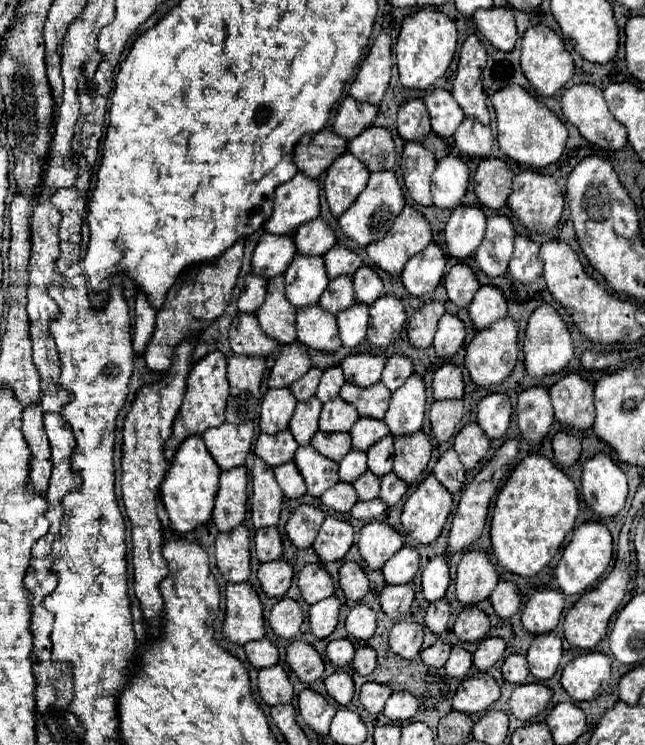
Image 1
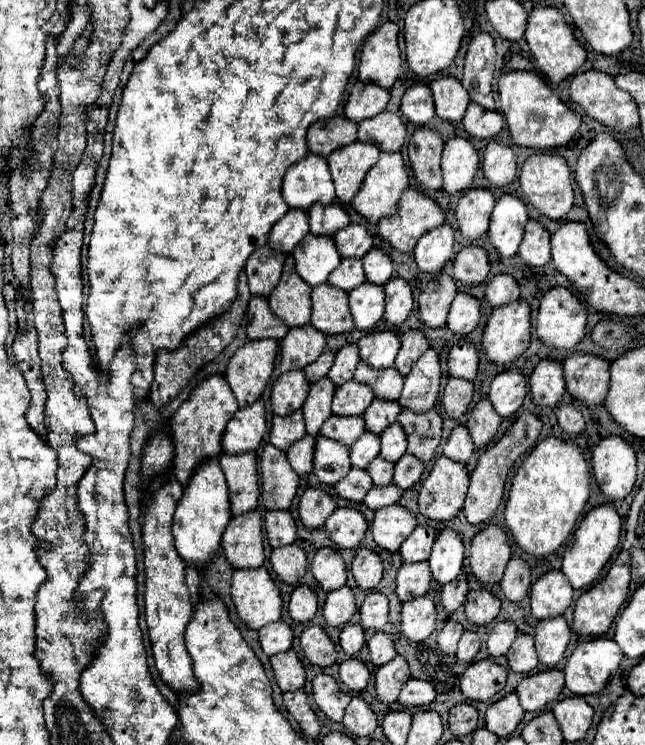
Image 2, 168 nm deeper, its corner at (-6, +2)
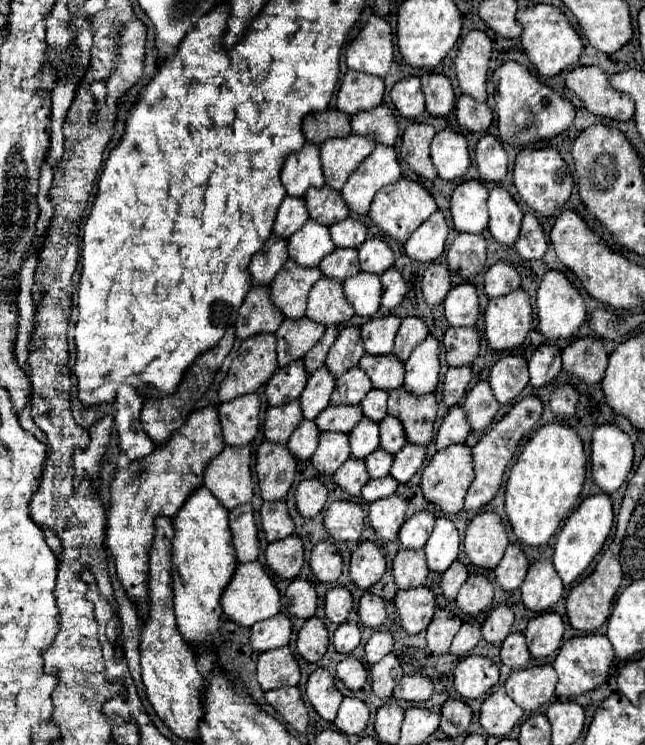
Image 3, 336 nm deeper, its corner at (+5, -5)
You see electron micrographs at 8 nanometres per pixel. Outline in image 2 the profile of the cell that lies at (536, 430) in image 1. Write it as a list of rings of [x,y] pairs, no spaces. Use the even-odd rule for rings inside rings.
[[[542,359],[536,365],[534,373],[530,375],[530,391],[538,407],[558,405],[566,391],[562,363],[556,363],[552,359]]]

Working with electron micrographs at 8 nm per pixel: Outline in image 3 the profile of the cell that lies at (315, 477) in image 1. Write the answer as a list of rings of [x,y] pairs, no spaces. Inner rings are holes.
[[[323,432],[319,446],[311,458],[313,468],[323,476],[333,476],[337,468],[349,458],[349,436],[337,432]]]

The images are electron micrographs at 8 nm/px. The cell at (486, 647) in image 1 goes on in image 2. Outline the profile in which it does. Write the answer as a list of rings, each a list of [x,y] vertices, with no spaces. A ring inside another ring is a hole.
[[[502,621],[502,623],[494,623],[490,635],[488,635],[488,651],[492,653],[492,657],[500,657],[506,655],[512,641],[518,635],[518,627],[512,621]]]

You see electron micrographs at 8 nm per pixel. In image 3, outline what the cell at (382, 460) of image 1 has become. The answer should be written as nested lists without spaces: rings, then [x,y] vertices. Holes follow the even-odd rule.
[[[387,416],[385,420],[381,420],[379,428],[381,428],[379,446],[389,454],[397,454],[405,446],[405,434],[401,432],[397,420],[393,420],[393,416]]]

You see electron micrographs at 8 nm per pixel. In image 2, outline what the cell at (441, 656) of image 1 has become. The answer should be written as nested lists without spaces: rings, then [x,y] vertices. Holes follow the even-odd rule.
[[[448,621],[448,623],[444,625],[444,629],[438,633],[438,645],[440,645],[440,649],[442,649],[444,653],[448,653],[448,655],[454,655],[462,631],[464,631],[464,627],[462,627],[460,623]]]

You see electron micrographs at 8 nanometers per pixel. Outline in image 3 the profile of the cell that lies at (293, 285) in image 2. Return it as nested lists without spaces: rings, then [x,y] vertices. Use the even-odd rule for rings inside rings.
[[[287,260],[283,268],[277,272],[275,280],[269,284],[273,304],[285,318],[291,318],[291,320],[303,318],[307,294],[319,278],[321,278],[321,272],[317,272],[317,268],[309,272],[307,268],[297,268],[297,264]]]

